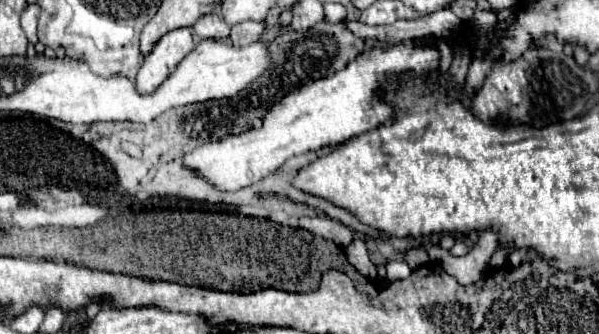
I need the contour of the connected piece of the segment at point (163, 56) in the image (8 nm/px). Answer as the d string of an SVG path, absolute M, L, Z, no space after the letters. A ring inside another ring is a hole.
M177 28L167 32L153 48L153 52L143 60L137 74L139 94L153 94L169 76L171 70L195 48L191 28Z

